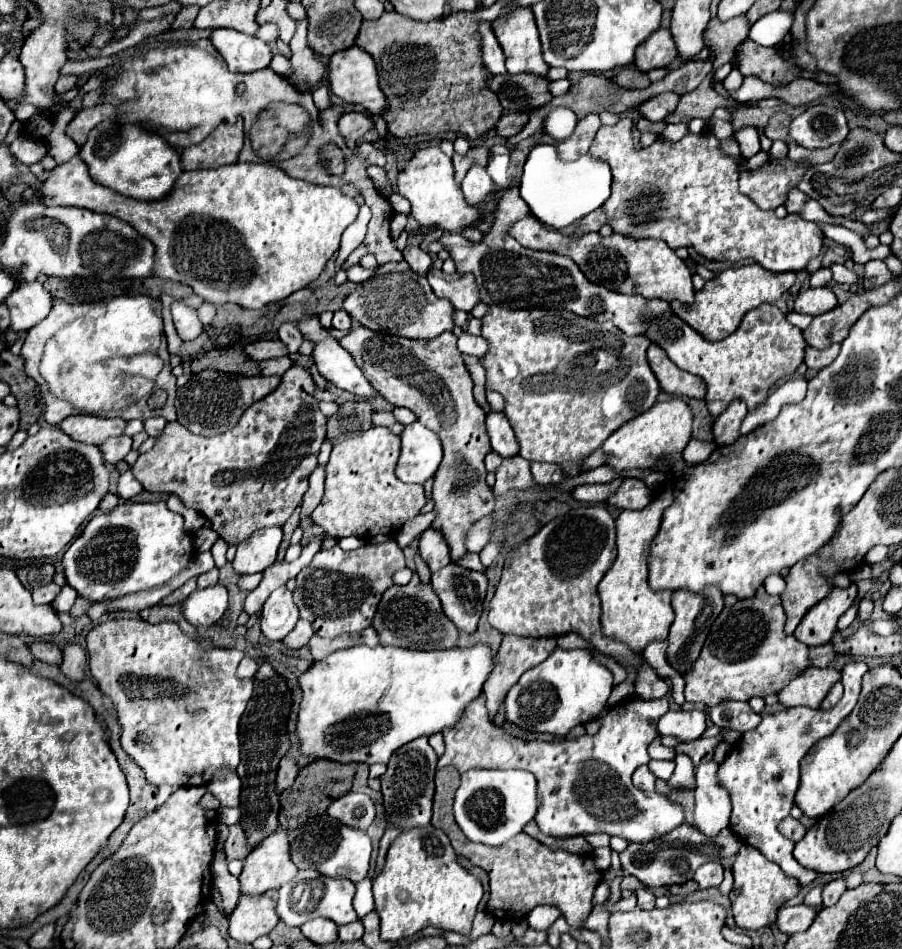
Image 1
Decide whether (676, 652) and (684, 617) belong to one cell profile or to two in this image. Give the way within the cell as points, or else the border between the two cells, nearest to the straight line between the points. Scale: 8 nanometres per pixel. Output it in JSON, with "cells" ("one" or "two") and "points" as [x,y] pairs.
{"cells":"one","points":[[677,635]]}

